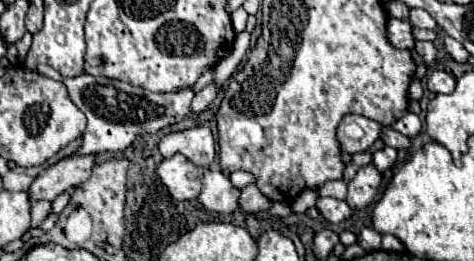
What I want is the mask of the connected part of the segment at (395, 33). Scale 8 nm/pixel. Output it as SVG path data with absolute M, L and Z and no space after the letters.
M394 18L388 20L386 36L394 48L400 48L400 50L412 48L412 26L406 20L394 20Z

